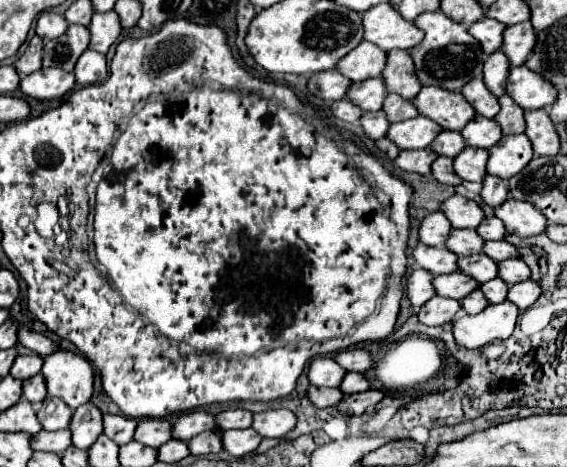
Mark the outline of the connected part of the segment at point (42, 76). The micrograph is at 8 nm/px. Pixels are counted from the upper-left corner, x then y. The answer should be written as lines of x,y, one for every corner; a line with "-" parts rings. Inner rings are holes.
59,67
39,69
31,75
21,77
19,89
21,93
33,97
33,99
55,99
63,97
67,91
75,87
75,75
67,73

